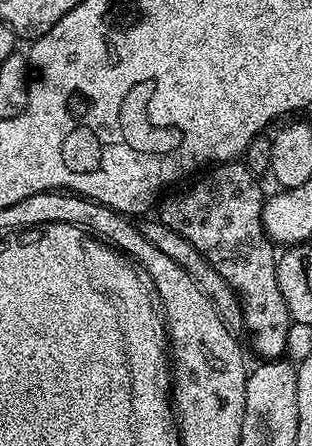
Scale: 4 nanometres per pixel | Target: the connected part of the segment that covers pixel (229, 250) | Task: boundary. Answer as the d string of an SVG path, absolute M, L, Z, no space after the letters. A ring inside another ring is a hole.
M243 161L216 163L192 178L184 191L176 195L164 194L157 207L157 219L181 233L181 237L185 237L185 241L229 281L239 298L243 331L251 338L252 349L260 355L260 360L270 361L287 355L286 341L293 320L277 285L277 247L267 238L263 228L265 194L259 183Z

